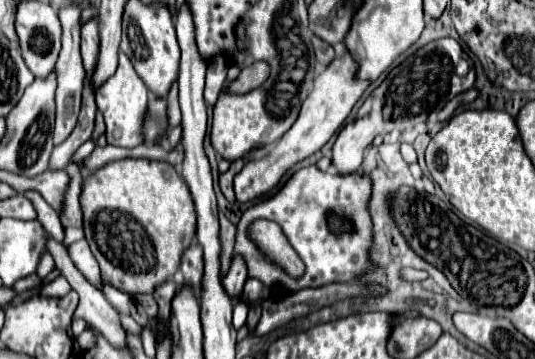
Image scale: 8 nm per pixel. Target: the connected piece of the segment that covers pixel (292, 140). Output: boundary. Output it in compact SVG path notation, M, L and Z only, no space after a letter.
M344 51L340 57L336 57L326 67L324 73L320 73L316 77L314 91L302 103L300 115L298 115L296 123L290 127L290 133L286 133L286 137L282 137L282 141L278 141L274 147L270 147L264 157L248 161L244 165L244 169L234 177L234 195L236 195L238 203L248 203L248 201L254 201L256 197L268 193L272 187L278 185L280 177L286 173L288 167L292 167L294 163L316 153L342 127L342 123L350 115L356 101L362 97L364 89L370 85L370 81L358 81L356 73L358 73L358 61L354 61L350 51Z

